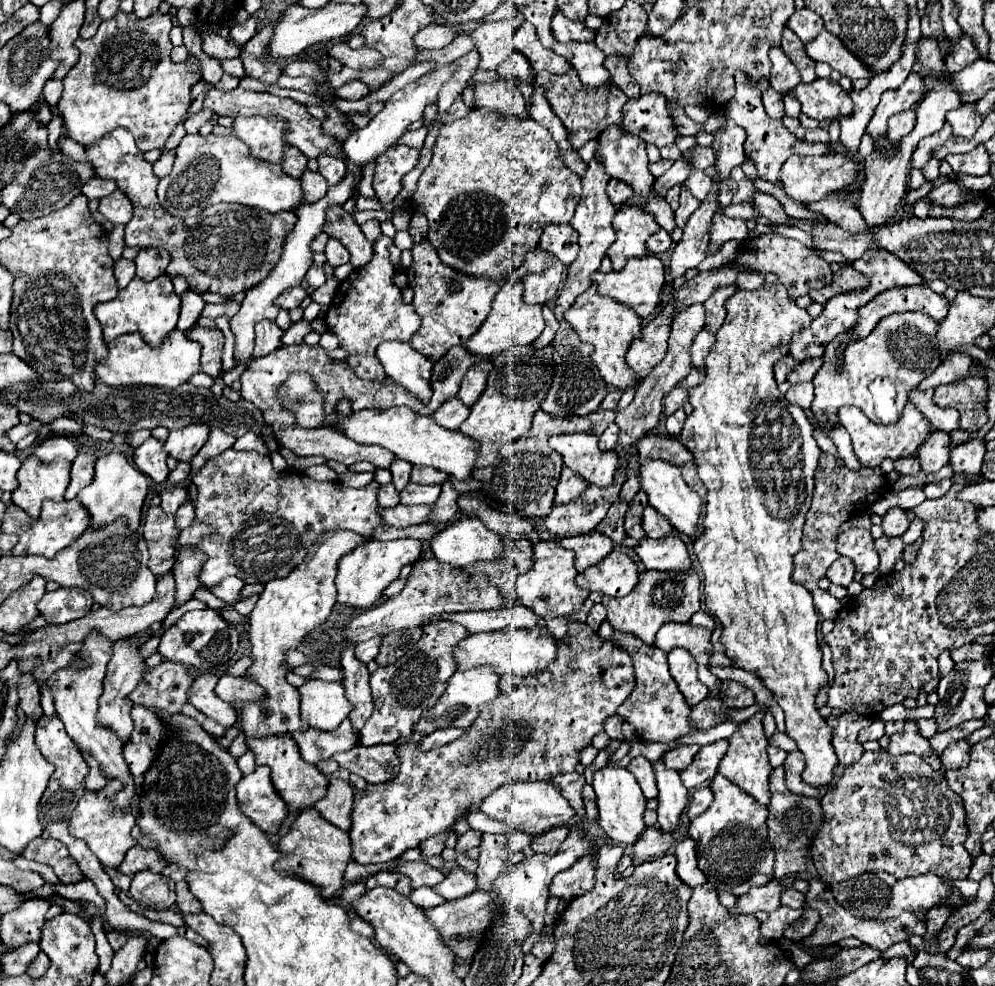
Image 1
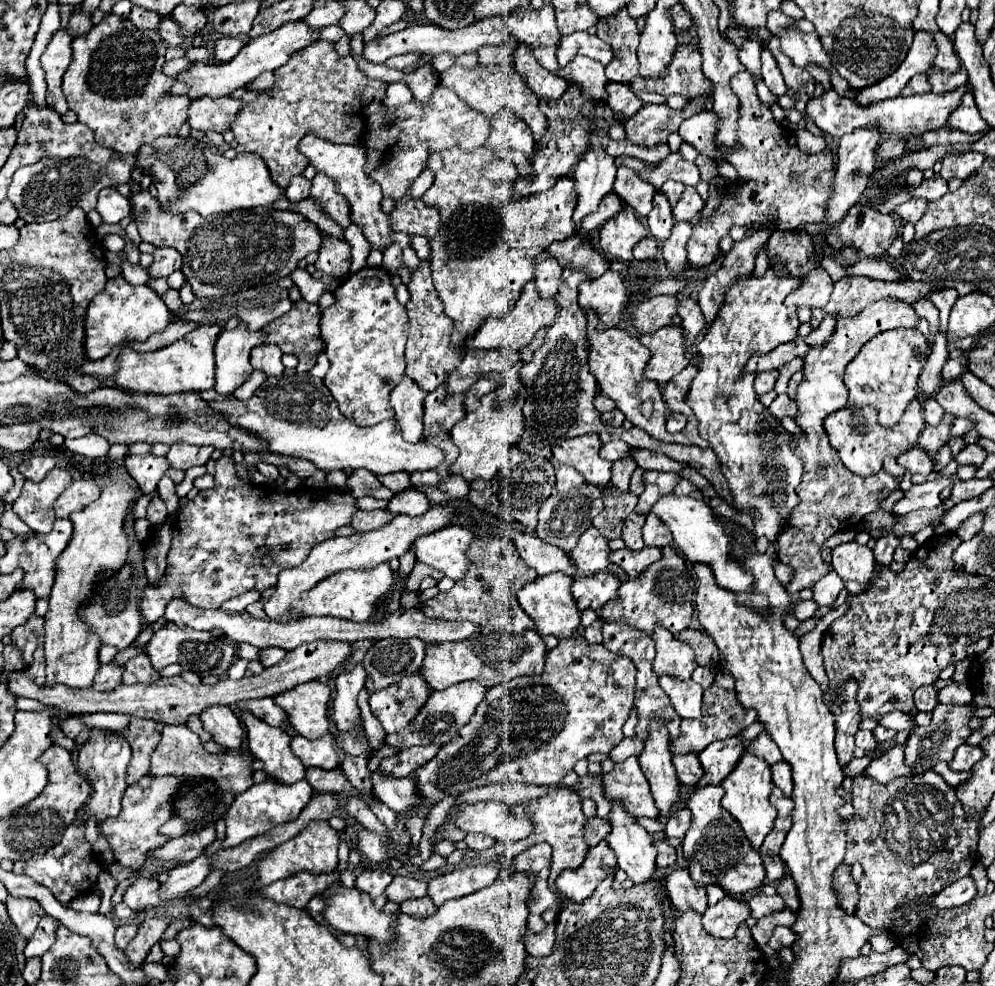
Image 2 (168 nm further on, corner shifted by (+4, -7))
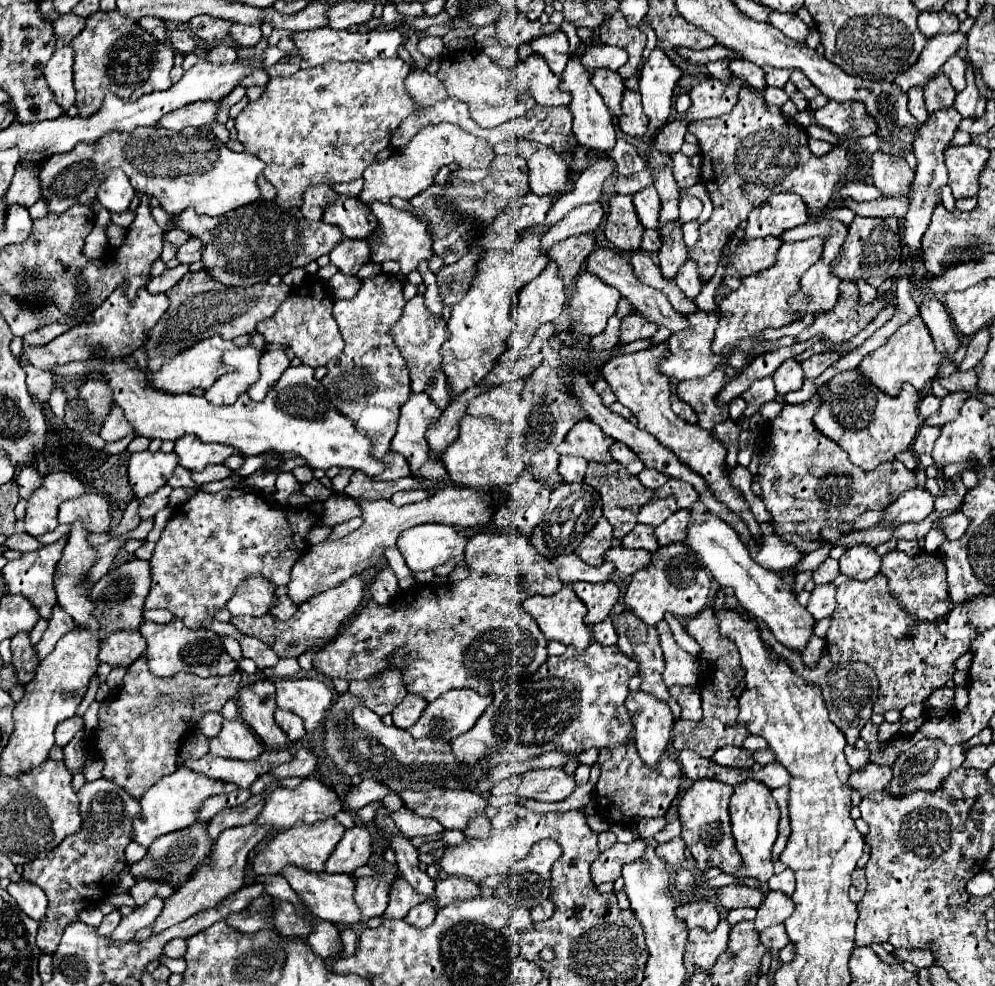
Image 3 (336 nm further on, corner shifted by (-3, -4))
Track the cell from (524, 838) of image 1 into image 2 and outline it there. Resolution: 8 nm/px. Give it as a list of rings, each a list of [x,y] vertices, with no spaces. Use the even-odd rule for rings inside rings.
[[[490,863],[490,865],[476,865],[476,867],[456,869],[452,873],[438,875],[428,883],[428,897],[436,907],[440,907],[444,901],[464,897],[468,893],[492,885],[498,873],[500,873],[500,865]]]

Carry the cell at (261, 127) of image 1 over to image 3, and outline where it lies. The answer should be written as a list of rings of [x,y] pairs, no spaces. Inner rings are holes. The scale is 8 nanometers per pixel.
[[[377,58],[371,62],[329,60],[321,66],[299,70],[293,76],[269,78],[265,92],[235,118],[235,128],[245,152],[255,154],[267,164],[263,176],[277,188],[275,202],[283,208],[299,208],[307,186],[361,178],[363,170],[375,160],[379,150],[389,146],[391,136],[415,106],[405,90],[409,72],[411,68],[401,58]]]

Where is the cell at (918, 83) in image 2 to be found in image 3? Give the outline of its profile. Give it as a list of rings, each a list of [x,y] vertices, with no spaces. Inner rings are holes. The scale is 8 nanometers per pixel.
[[[923,86],[911,88],[911,90],[907,92],[907,96],[909,96],[909,112],[911,112],[919,122],[925,122],[925,118],[927,118],[929,114],[927,114],[927,108],[925,108],[925,104],[923,104]]]

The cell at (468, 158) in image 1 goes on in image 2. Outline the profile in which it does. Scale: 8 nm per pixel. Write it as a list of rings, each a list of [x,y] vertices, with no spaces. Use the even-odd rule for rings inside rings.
[[[480,147],[480,151],[464,153],[460,149],[442,151],[444,167],[436,173],[432,187],[424,193],[422,201],[440,209],[442,229],[436,239],[430,241],[432,249],[432,281],[438,291],[440,301],[444,303],[444,313],[454,321],[452,331],[452,347],[466,347],[480,325],[490,317],[504,317],[516,299],[520,297],[522,287],[534,279],[534,259],[550,247],[554,241],[564,241],[574,233],[572,213],[576,209],[578,193],[574,189],[574,179],[560,179],[552,191],[544,191],[544,195],[532,195],[532,199],[524,199],[524,203],[512,199],[512,191],[502,191],[494,181],[482,177],[480,169],[496,159],[488,147]]]

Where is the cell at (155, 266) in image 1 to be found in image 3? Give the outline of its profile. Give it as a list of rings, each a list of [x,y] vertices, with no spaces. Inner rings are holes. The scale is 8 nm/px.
[[[189,238],[183,246],[177,248],[175,258],[179,260],[179,264],[193,264],[197,260],[201,260],[201,244],[197,238]]]

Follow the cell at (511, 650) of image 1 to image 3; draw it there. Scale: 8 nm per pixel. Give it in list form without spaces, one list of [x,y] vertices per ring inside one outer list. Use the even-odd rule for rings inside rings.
[[[475,534],[467,542],[465,562],[469,566],[469,576],[457,584],[413,584],[411,588],[401,590],[387,606],[379,606],[371,600],[365,610],[345,624],[331,644],[317,652],[313,666],[329,678],[363,680],[381,672],[387,666],[385,656],[397,646],[405,646],[411,652],[411,658],[405,662],[403,680],[409,692],[421,694],[427,702],[453,688],[473,688],[479,694],[489,696],[509,682],[531,676],[549,654],[547,640],[543,632],[539,632],[535,620],[523,612],[523,602],[533,594],[555,594],[561,588],[557,568],[535,552],[527,534]]]

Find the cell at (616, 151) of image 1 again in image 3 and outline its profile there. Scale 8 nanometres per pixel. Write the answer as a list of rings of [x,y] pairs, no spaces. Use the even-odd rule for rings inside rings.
[[[647,186],[633,194],[633,206],[645,228],[659,228],[659,194],[653,186]]]

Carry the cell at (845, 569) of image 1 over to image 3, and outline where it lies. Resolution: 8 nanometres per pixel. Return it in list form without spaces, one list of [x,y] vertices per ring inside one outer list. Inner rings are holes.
[[[835,584],[815,586],[815,590],[811,592],[811,598],[809,598],[809,604],[807,604],[807,610],[813,614],[815,620],[821,620],[821,618],[827,618],[829,614],[833,614],[835,592],[837,592]]]

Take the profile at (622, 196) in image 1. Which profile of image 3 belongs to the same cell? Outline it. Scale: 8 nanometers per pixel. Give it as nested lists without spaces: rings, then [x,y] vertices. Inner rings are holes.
[[[601,202],[595,204],[583,204],[579,208],[575,208],[571,214],[567,214],[563,220],[559,220],[559,224],[551,226],[543,238],[541,238],[541,250],[549,252],[551,246],[563,238],[569,236],[579,236],[579,234],[587,234],[593,232],[601,226],[605,216],[605,206]]]

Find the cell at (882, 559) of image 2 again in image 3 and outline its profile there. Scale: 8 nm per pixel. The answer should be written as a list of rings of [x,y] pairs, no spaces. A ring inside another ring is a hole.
[[[891,550],[881,556],[881,572],[889,578],[889,588],[897,596],[897,600],[919,620],[933,622],[951,610],[949,594],[947,594],[947,580],[945,580],[945,566],[939,564],[939,556],[913,560],[905,552]]]

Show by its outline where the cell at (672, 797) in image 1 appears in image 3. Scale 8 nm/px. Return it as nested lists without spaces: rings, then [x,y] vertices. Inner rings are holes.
[[[645,692],[627,696],[627,710],[635,726],[635,744],[641,760],[653,768],[667,752],[673,730],[673,714],[667,702],[657,700]]]

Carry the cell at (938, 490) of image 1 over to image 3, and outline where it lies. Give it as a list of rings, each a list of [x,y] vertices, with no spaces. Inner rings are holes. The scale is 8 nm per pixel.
[[[955,482],[955,492],[951,496],[939,496],[935,500],[935,510],[939,512],[945,512],[945,510],[957,510],[963,502],[963,496],[967,494],[963,482]]]

